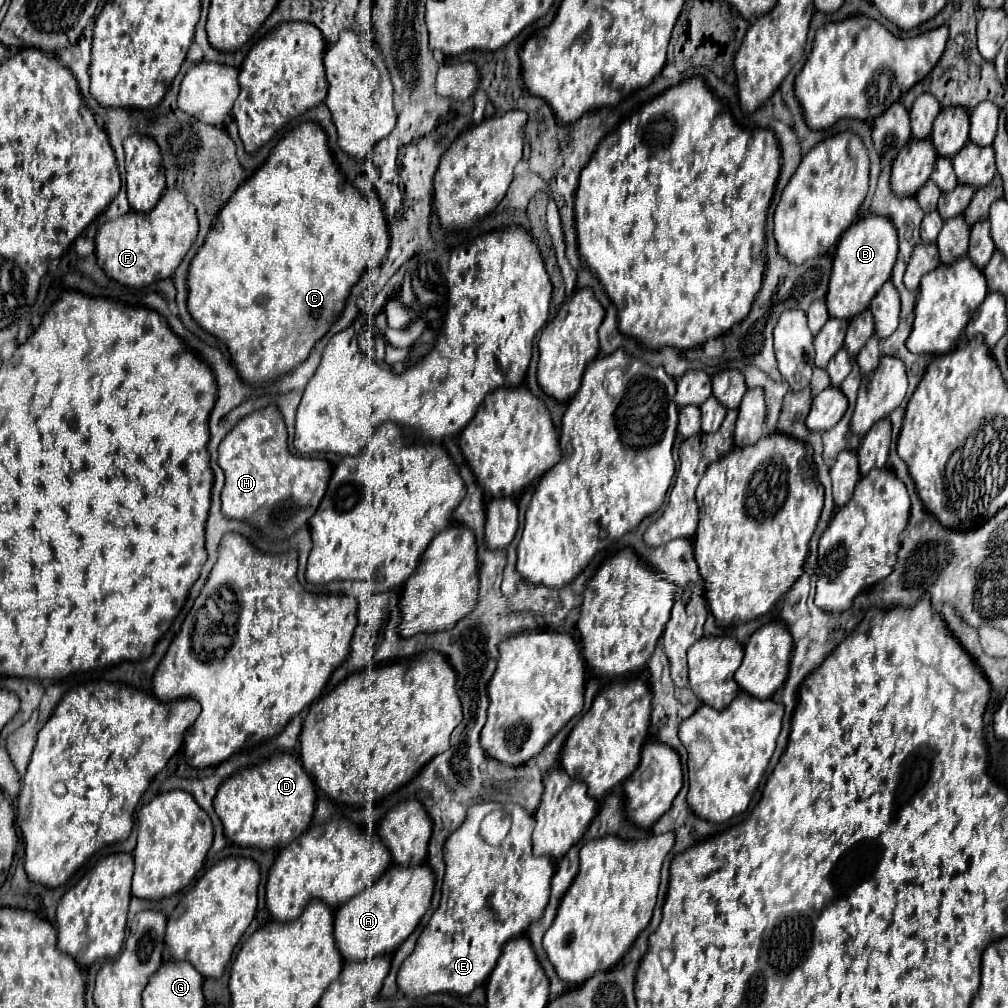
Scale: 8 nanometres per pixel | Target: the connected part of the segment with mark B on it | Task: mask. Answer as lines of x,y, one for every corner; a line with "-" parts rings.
870,214
854,222
842,234
836,248
830,286
826,294
826,306
830,310
830,316
850,320
862,310
866,310
870,306
870,300
882,288
882,284
890,280
892,266
896,262
896,252
898,252
898,234
894,234
894,224
890,224
886,216

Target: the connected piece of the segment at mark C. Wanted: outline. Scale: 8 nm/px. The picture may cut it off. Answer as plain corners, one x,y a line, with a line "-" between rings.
302,122
274,146
268,160
220,210
188,270
188,312
198,326
228,346
244,382
270,384
308,358
314,344
340,318
350,288
366,270
382,264
388,246
380,200
362,196
336,168
324,130
316,122

